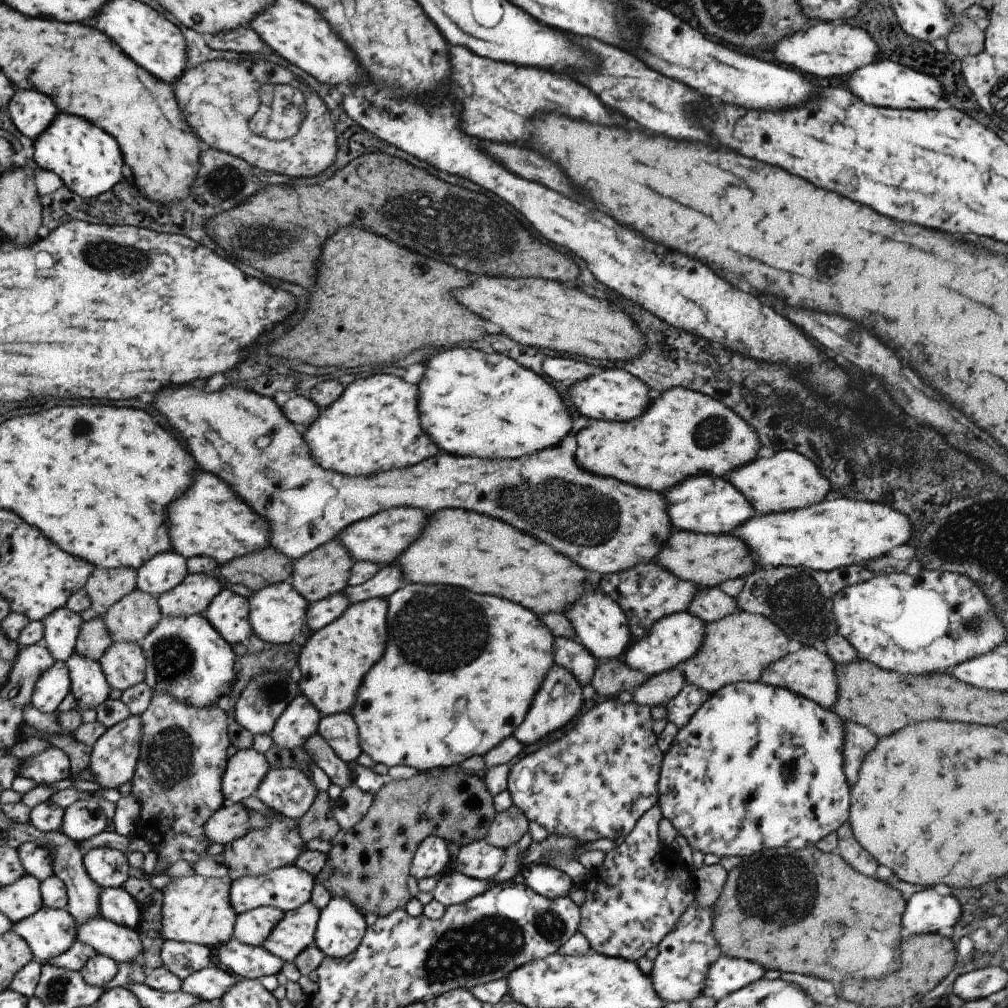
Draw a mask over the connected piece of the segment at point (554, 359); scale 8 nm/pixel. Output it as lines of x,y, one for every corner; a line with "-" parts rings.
562,354
549,355
543,360
543,374
549,376
551,380
563,382
565,386
571,386
587,376
593,374
593,366
587,362
575,360

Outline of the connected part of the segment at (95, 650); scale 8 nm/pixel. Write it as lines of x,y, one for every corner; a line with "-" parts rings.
100,615
93,620
83,621
79,634
75,638
73,653
89,660
98,661
109,646
111,639
106,631
103,619

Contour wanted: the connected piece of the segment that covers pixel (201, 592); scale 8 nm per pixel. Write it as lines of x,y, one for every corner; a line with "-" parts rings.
187,573
175,588
156,597
157,606
163,617
201,615
221,589
217,579
209,574

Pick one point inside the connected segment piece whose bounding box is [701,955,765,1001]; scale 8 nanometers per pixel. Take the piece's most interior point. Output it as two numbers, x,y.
728,974

